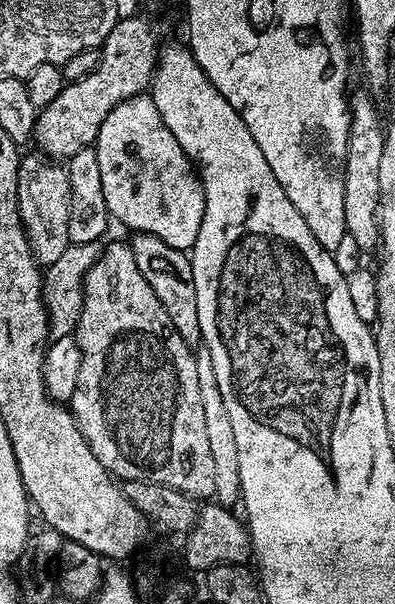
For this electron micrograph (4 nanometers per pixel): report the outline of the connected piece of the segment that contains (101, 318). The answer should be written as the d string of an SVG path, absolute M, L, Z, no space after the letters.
M131 244L112 245L109 249L107 246L84 277L82 315L74 336L82 351L82 368L78 371L78 387L74 387L70 412L98 463L121 482L162 483L197 499L211 498L214 459L206 436L196 358L182 335L178 335L170 315L166 315L166 307L158 303L150 283L142 279Z

